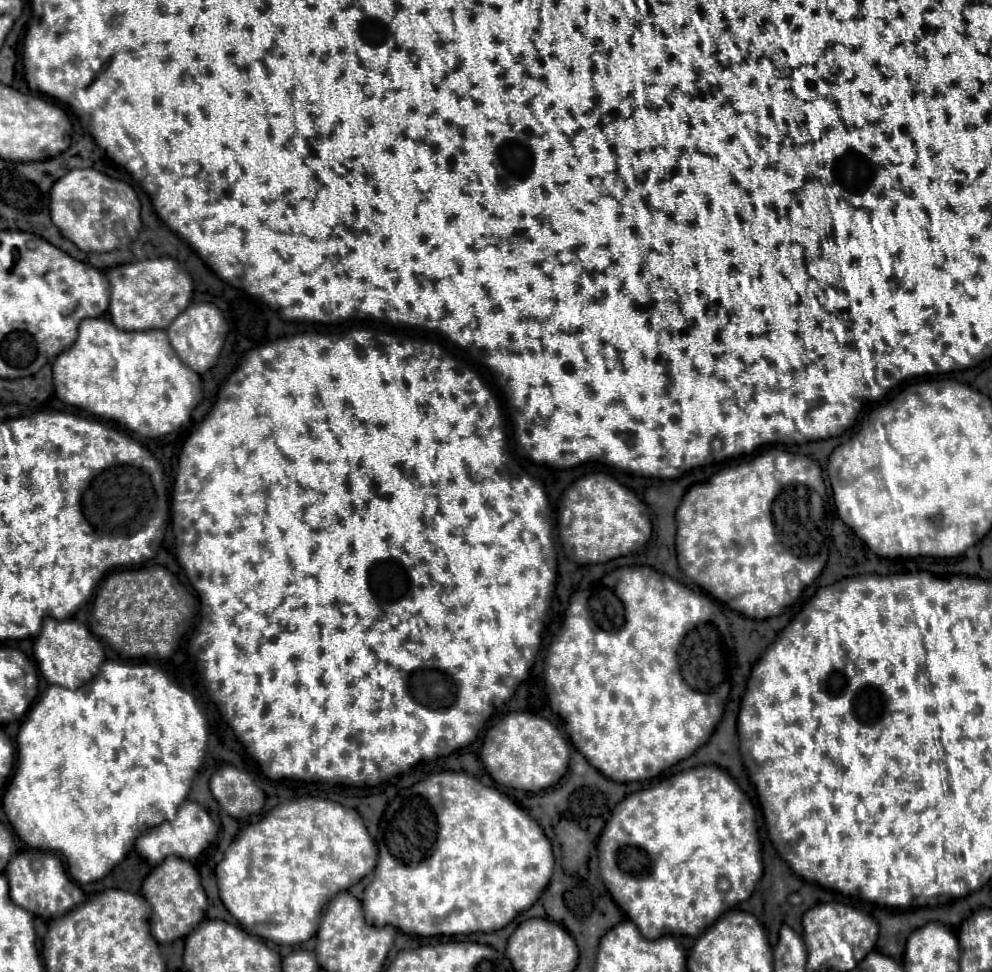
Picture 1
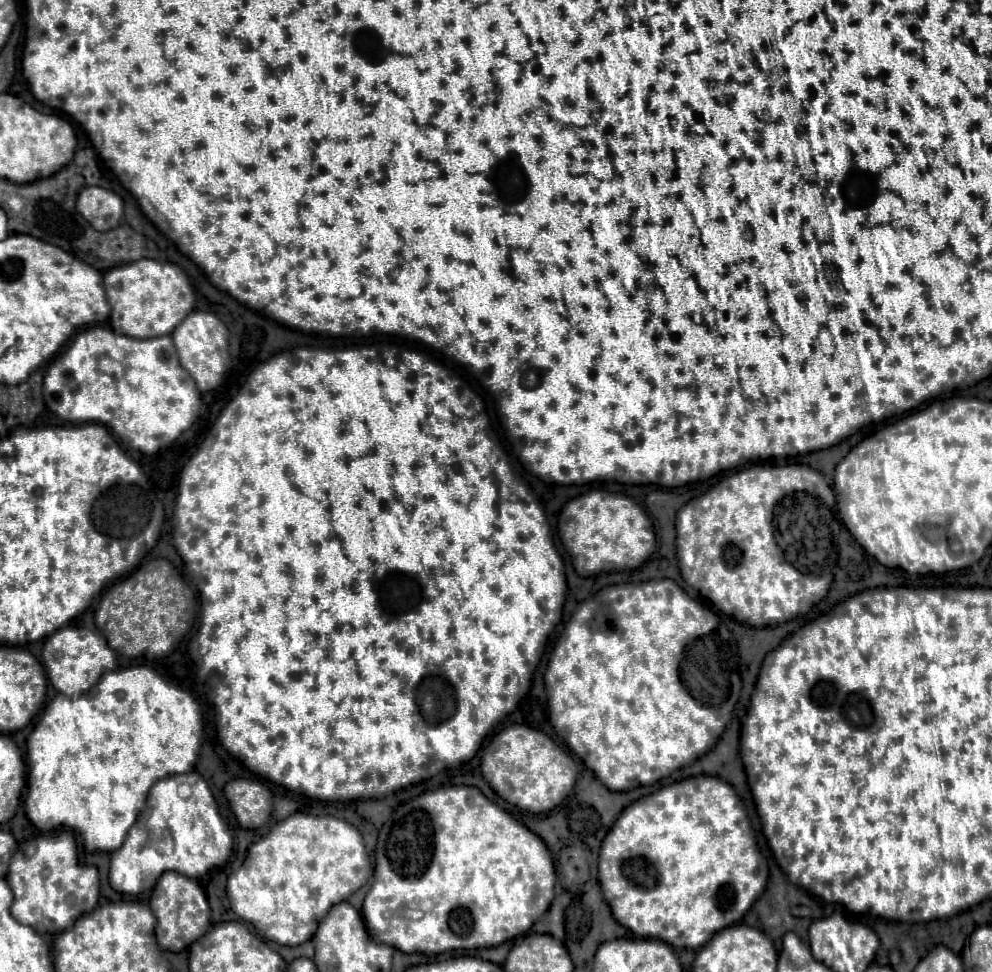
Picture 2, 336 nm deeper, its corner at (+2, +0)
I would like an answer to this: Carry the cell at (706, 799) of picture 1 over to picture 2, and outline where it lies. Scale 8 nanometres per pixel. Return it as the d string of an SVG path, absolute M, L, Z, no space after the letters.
M695 776L695 778L675 782L671 786L665 786L659 792L633 802L631 806L627 806L621 812L621 816L615 820L613 828L605 836L601 852L599 852L599 882L601 882L603 896L609 902L615 920L621 926L625 926L627 930L631 930L635 936L639 936L639 938L657 938L657 940L669 942L669 946L673 946L673 948L697 950L705 942L709 942L709 938L715 932L737 924L745 916L745 912L751 908L751 904L763 894L765 884L767 884L767 860L763 858L763 854L759 852L759 848L755 844L753 828L749 824L745 806L741 802L741 798L737 796L737 792L733 790L733 786L719 780L719 778L715 778L715 776Z

